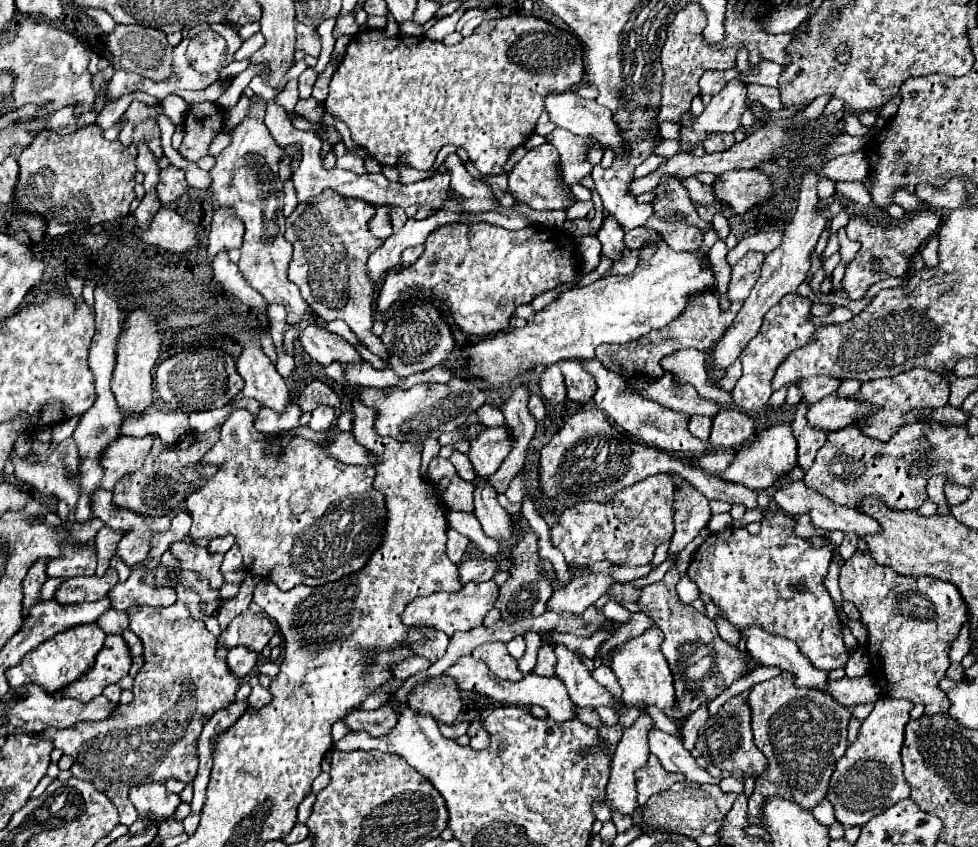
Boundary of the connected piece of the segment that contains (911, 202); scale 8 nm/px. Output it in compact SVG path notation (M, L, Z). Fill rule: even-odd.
M897 190L897 194L893 194L893 204L899 204L905 212L913 212L916 210L930 209L923 201L919 200L915 194L909 194L907 190Z

